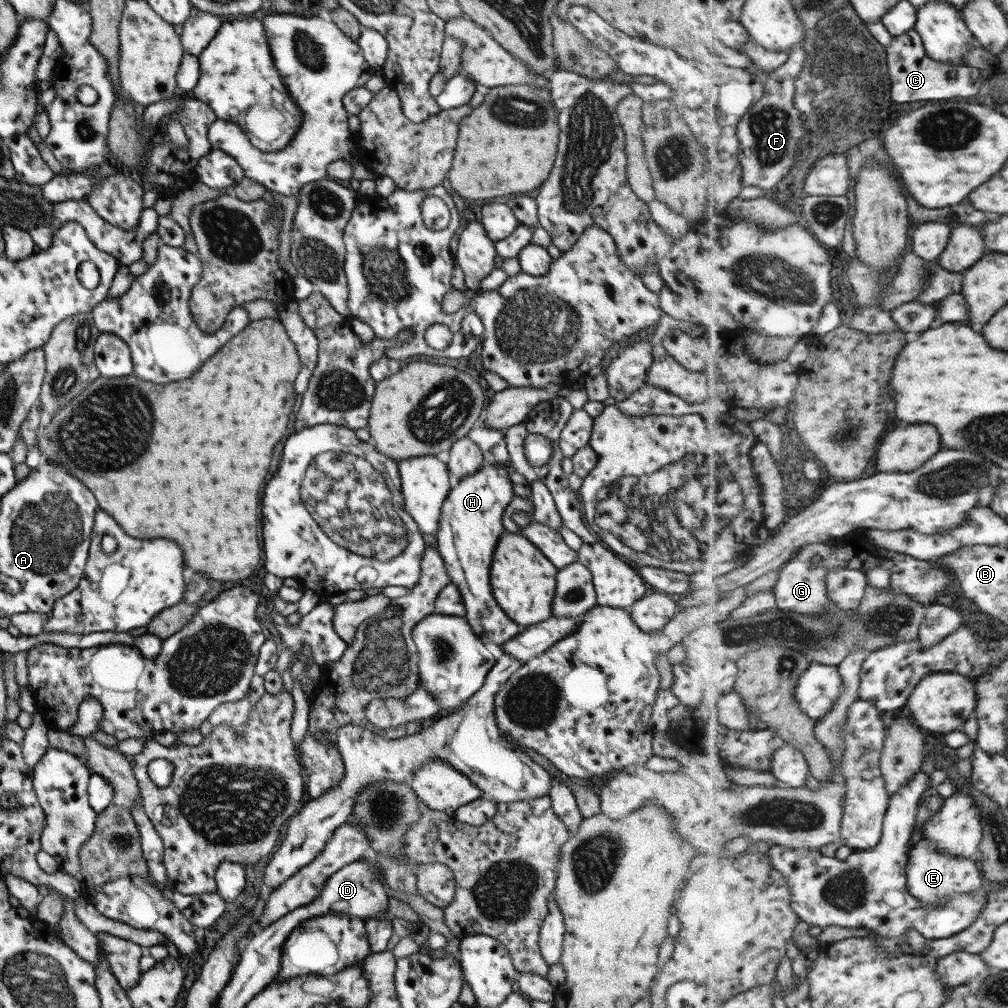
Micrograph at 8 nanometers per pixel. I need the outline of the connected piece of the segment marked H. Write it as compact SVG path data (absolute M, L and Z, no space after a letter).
M493 464L493 466L483 465L477 472L452 482L441 505L439 524L433 534L433 542L441 560L443 560L443 568L449 576L449 583L455 584L457 590L459 590L459 596L461 596L461 602L463 602L463 608L465 608L463 617L471 626L475 636L483 644L489 644L489 642L496 645L503 644L519 633L519 627L521 627L519 624L515 624L513 620L509 620L507 615L499 608L493 595L491 595L491 587L489 586L489 566L494 552L493 548L504 533L501 514L504 512L505 505L511 501L511 497L513 497L513 488L511 488L507 470L503 466L497 466L497 464Z

